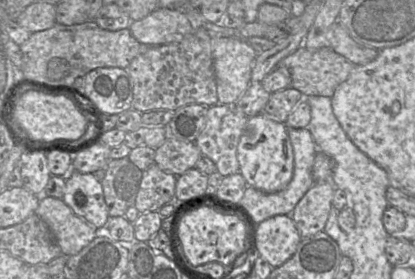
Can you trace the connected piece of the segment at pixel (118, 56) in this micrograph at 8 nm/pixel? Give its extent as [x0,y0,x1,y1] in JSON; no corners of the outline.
[20,20,153,87]

